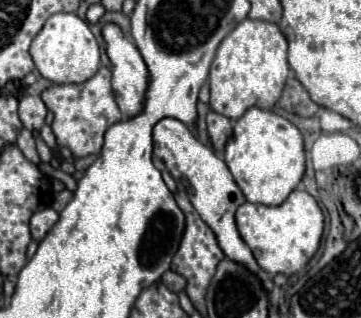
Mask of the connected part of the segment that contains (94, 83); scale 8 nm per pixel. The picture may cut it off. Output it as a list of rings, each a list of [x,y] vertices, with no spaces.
[[[99,68],[99,72],[81,84],[63,84],[63,86],[51,86],[41,94],[45,106],[55,114],[53,118],[53,132],[57,136],[59,146],[67,146],[73,156],[89,156],[99,154],[99,148],[103,146],[103,132],[115,124],[115,120],[121,120],[123,114],[115,102],[113,90],[111,90],[111,72],[109,68]]]

